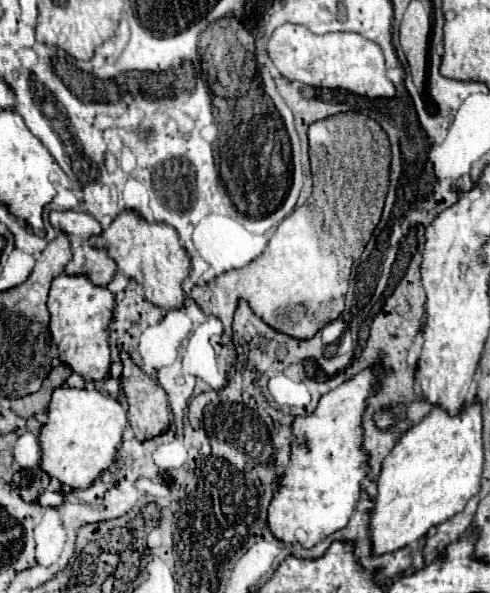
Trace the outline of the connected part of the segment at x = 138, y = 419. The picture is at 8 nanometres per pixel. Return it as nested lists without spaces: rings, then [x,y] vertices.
[[[120,353],[120,359],[122,359],[122,365],[124,365],[124,371],[122,371],[122,377],[120,377],[120,385],[122,385],[122,391],[128,399],[128,421],[134,429],[134,435],[136,439],[144,441],[144,439],[152,439],[160,433],[164,433],[168,429],[168,399],[166,399],[166,391],[152,379],[148,377],[138,365],[132,363],[132,359],[128,357],[128,353]]]

